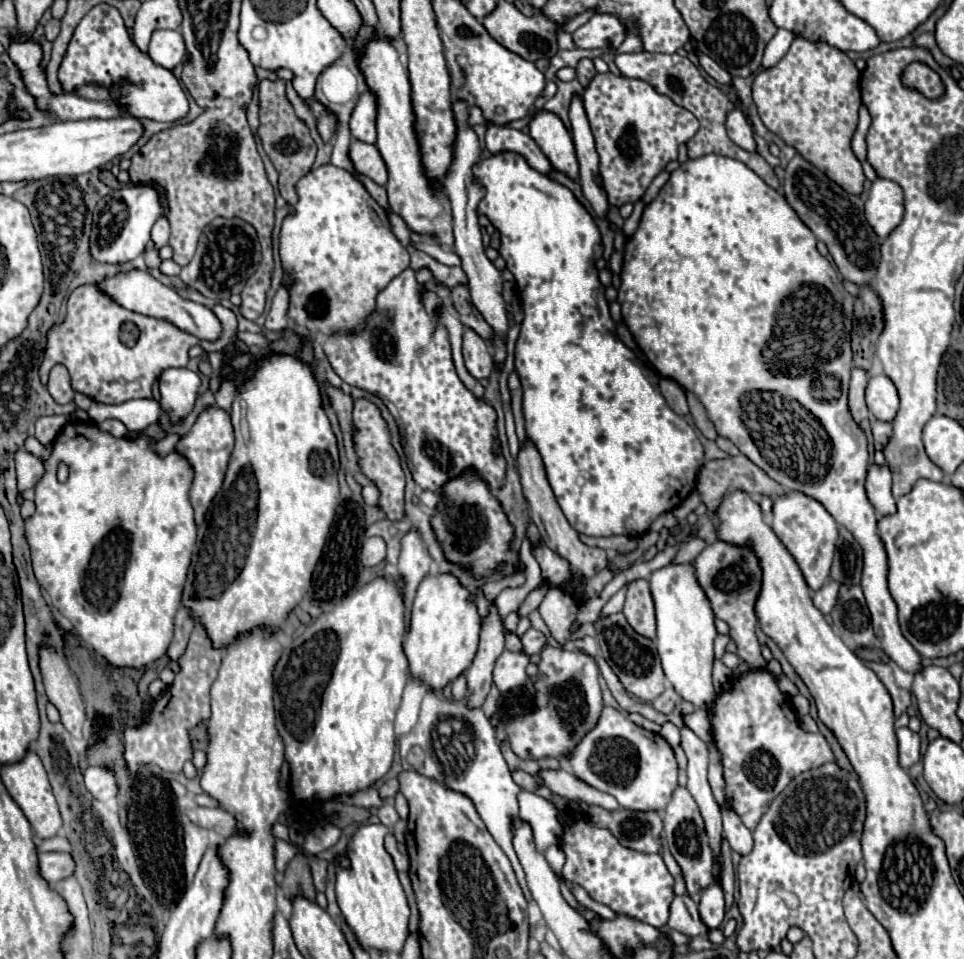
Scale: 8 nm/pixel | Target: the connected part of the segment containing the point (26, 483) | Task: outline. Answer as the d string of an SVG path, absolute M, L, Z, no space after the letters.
M26 450L16 452L16 478L18 478L18 490L24 492L28 488L34 488L38 480L44 474L44 464L40 458L32 456Z

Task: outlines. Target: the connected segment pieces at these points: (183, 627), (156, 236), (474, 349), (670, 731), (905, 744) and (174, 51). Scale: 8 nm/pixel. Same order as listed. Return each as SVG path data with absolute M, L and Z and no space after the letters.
M182 606L182 608L178 610L178 614L176 614L176 620L174 620L174 638L172 638L172 644L170 644L170 648L168 648L170 660L176 660L176 658L184 652L192 628L194 628L192 612L188 612L188 608Z
M162 214L152 228L152 240L156 242L158 248L162 248L168 242L168 238L170 238L170 224L168 224L168 218Z
M464 328L462 352L464 352L466 368L476 380L486 380L492 374L494 358L492 358L490 346L472 328Z
M666 722L666 724L662 726L660 736L662 736L670 746L678 746L678 744L680 744L680 730L678 730L674 724L670 724L670 722Z
M896 728L898 738L898 760L904 770L920 760L920 736L910 728Z
M156 30L152 34L148 54L162 68L172 70L178 66L186 54L186 44L180 30Z

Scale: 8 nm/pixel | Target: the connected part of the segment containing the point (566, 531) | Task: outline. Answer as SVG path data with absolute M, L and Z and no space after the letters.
M526 438L526 442L520 446L520 452L518 452L518 472L520 472L520 482L522 482L522 492L524 492L524 498L530 506L530 518L532 522L538 526L544 542L554 550L558 552L560 556L564 556L576 574L582 574L586 578L592 578L596 572L600 572L606 564L608 564L608 552L602 550L602 548L590 548L586 546L580 538L578 538L578 532L568 524L566 516L562 514L558 502L556 502L556 496L548 484L548 478L546 478L546 472L544 472L544 462L542 462L542 456L540 452L536 450L536 446Z

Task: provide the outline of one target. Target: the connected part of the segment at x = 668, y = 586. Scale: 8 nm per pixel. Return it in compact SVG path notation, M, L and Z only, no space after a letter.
M668 564L656 572L652 572L650 592L656 608L656 626L658 626L658 654L664 668L666 678L674 686L674 690L696 708L708 710L714 702L716 692L712 686L712 662L714 652L712 644L718 636L714 626L714 612L710 600L696 580L696 572L692 564Z

